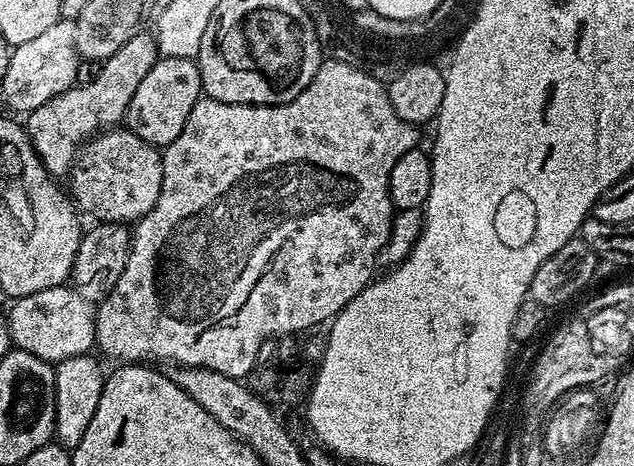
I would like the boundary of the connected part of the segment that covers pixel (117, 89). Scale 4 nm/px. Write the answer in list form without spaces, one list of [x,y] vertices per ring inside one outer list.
[[[149,30],[136,32],[119,46],[119,50],[115,50],[115,54],[111,54],[111,58],[103,61],[91,82],[77,84],[28,113],[29,140],[52,176],[61,178],[64,172],[66,175],[86,141],[124,121],[125,111],[131,98],[135,98],[139,82],[143,82],[147,70],[155,66],[158,58],[154,33]]]

